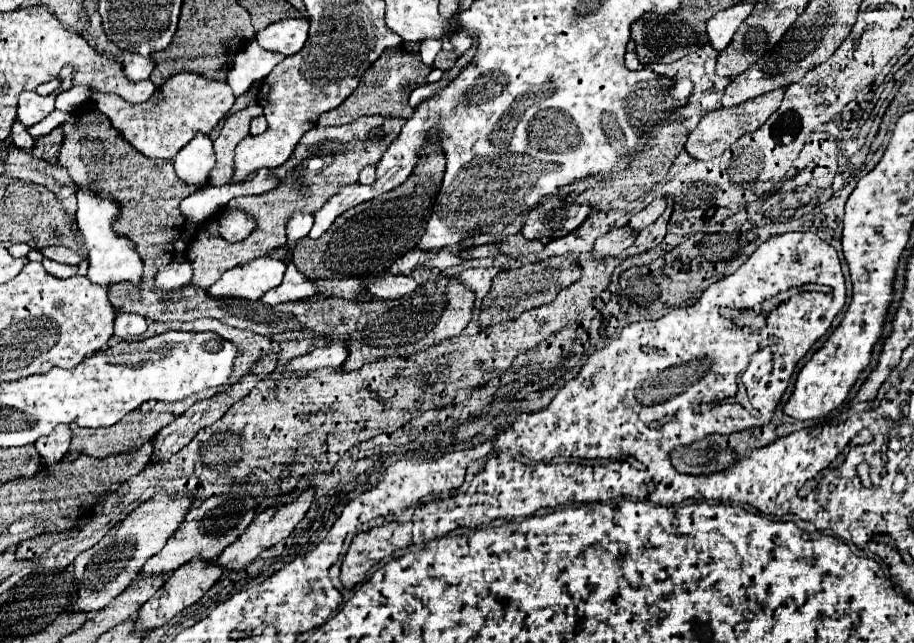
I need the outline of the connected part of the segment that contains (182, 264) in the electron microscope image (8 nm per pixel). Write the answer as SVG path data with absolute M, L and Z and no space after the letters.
M186 260L170 262L162 268L158 268L156 278L154 278L154 288L174 290L174 288L180 288L180 286L188 284L190 276L192 276L192 270L190 270L190 264Z

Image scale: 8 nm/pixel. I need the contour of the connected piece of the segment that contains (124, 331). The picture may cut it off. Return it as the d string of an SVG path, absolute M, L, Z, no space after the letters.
M138 314L116 316L116 320L114 320L114 334L120 336L122 340L128 336L142 334L142 332L146 332L146 328L148 328L148 318L142 318Z

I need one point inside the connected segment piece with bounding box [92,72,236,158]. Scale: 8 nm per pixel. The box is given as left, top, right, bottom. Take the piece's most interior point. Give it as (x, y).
(160, 127)

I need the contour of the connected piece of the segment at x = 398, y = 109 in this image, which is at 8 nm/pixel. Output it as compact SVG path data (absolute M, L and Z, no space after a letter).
M404 48L400 50L386 50L366 74L362 74L362 82L358 88L334 110L320 116L318 126L342 126L358 120L360 116L398 116L398 118L410 118L414 114L414 108L408 106L408 94L406 88L410 86L426 86L426 76L430 74L430 66L426 66L420 60L420 54L408 52Z

